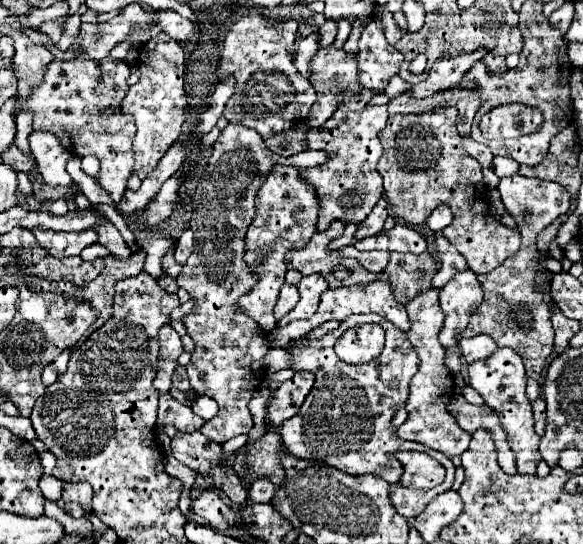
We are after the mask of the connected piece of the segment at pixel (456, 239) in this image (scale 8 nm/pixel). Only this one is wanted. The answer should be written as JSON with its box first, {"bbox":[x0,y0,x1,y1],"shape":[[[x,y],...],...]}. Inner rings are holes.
{"bbox":[377,108,521,274],"shape":[[[457,108],[389,116],[381,132],[383,156],[377,170],[385,180],[385,198],[391,202],[395,216],[407,224],[423,224],[435,206],[449,206],[453,222],[441,230],[443,238],[465,256],[473,272],[485,274],[485,270],[493,270],[515,254],[521,244],[521,234],[517,228],[503,226],[489,212],[489,194],[483,184],[481,164],[463,150],[455,122]]]}

